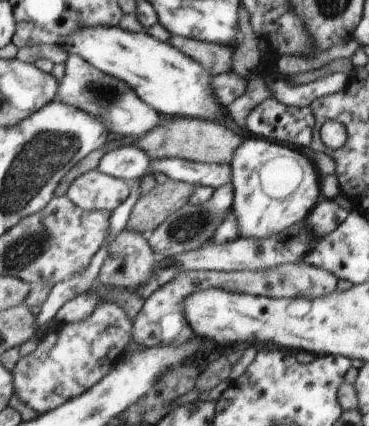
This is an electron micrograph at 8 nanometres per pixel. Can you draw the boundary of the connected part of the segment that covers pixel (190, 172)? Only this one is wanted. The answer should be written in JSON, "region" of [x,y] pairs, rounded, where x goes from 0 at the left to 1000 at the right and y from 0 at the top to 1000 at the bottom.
{"region":[[[472,369],[423,373],[423,378],[407,373],[401,401],[390,401],[390,411],[420,411],[423,406],[444,406],[461,423],[580,444],[626,430],[629,420],[629,399],[621,387],[537,383]]]}

